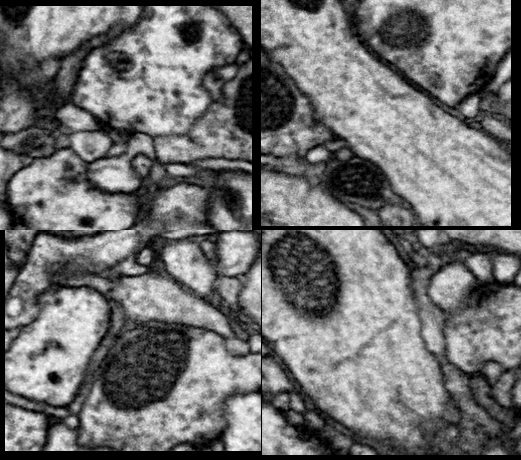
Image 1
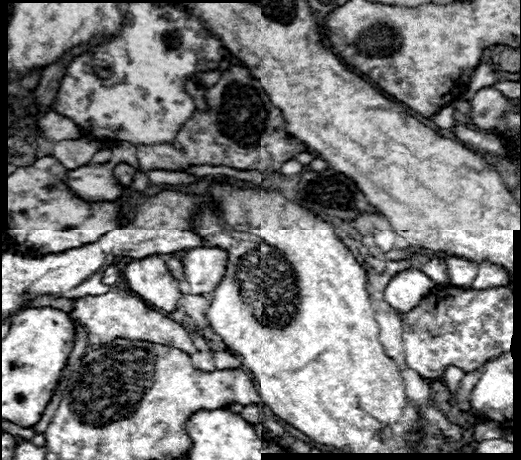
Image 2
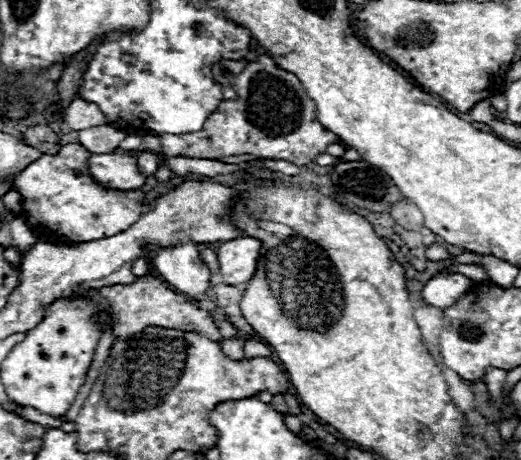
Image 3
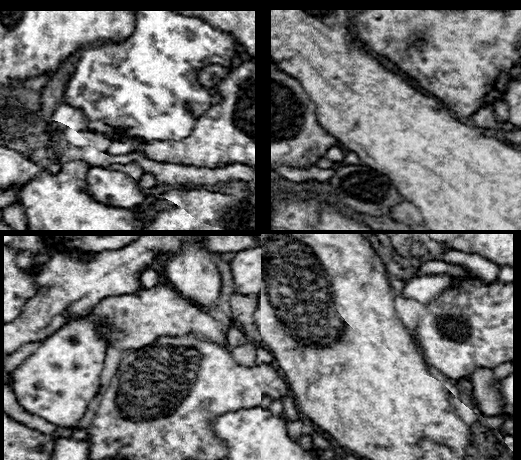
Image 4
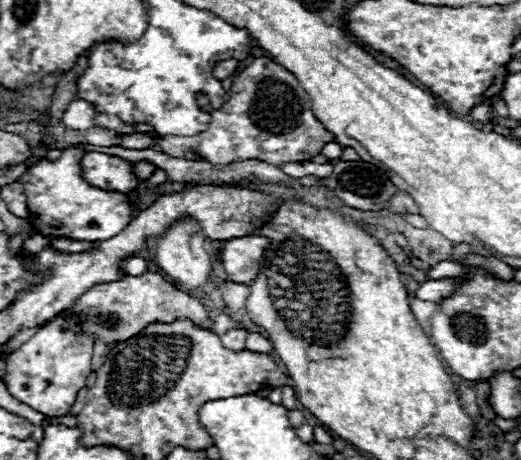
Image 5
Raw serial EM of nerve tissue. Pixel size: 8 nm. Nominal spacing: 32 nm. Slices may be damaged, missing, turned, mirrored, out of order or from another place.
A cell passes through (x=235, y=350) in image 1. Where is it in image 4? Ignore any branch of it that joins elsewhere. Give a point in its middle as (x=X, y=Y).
(x=245, y=355)

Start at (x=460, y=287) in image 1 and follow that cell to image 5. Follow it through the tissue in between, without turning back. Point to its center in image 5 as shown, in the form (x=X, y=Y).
(x=432, y=290)

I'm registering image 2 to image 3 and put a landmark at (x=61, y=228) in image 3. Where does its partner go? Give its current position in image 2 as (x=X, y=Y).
(x=30, y=239)

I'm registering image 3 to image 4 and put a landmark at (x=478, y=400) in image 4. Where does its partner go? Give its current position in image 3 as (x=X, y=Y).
(x=494, y=402)

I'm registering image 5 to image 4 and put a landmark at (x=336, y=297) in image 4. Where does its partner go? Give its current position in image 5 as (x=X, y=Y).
(x=352, y=299)

